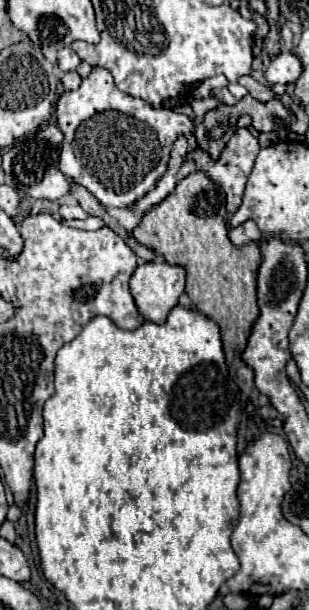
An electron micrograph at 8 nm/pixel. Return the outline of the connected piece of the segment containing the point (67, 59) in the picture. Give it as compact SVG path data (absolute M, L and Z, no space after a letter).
M65 46L65 48L61 48L59 52L57 52L57 66L59 66L59 70L63 70L63 72L69 72L69 70L75 70L77 66L79 66L79 56L71 50L71 46Z

